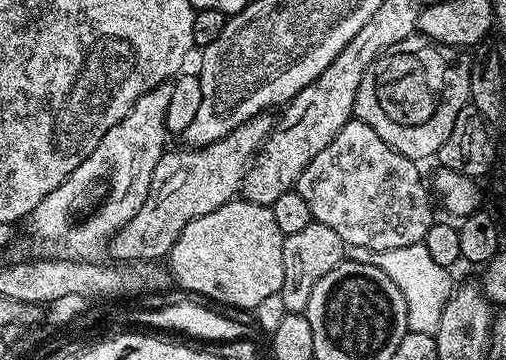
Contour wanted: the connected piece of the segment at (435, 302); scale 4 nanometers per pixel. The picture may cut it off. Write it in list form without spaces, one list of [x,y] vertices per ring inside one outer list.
[[[420,242],[408,244],[404,248],[388,248],[387,250],[373,250],[372,248],[360,248],[359,246],[347,246],[346,258],[360,264],[372,264],[400,288],[400,296],[404,296],[404,304],[408,308],[408,324],[406,329],[409,332],[424,332],[435,335],[440,328],[440,316],[444,316],[444,304],[456,282],[450,279],[451,271],[445,266],[436,264],[428,248]]]

